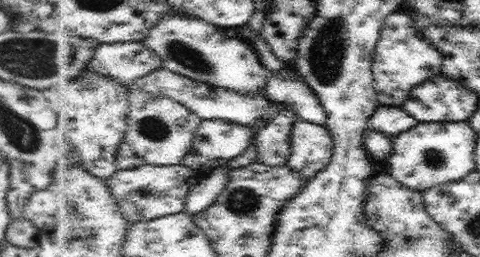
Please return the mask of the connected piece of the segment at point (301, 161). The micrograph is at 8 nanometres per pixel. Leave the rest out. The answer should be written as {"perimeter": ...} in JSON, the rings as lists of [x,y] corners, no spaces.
{"perimeter":[[[298,119],[292,137],[293,153],[289,162],[305,180],[312,180],[331,166],[335,156],[335,137],[326,125]]]}

